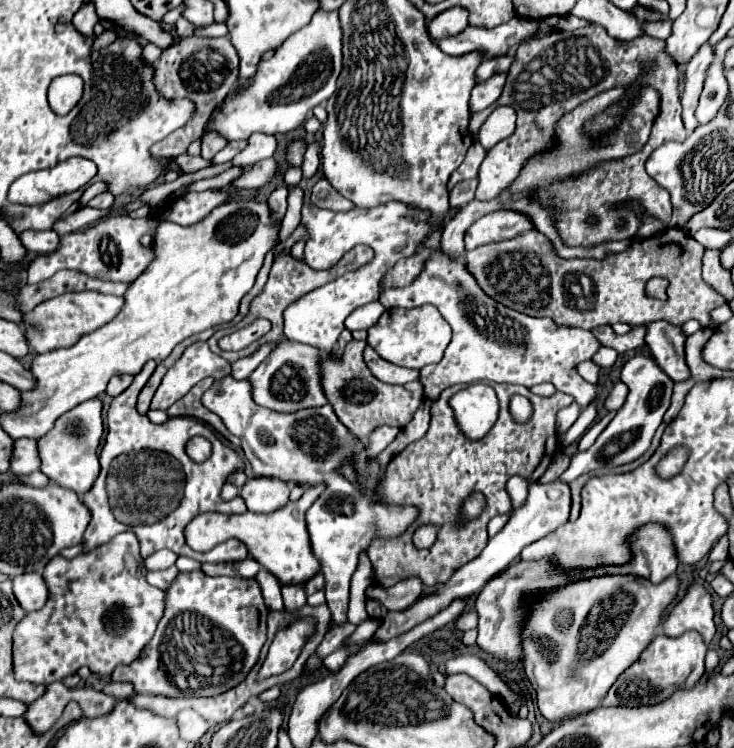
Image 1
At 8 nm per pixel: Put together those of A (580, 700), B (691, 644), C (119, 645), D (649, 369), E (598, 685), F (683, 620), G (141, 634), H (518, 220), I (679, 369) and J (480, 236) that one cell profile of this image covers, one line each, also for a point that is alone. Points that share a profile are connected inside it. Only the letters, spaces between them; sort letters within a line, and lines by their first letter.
A E
B
C G
D
F
H J
I

